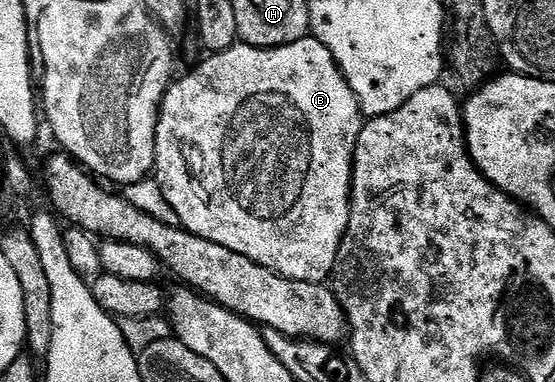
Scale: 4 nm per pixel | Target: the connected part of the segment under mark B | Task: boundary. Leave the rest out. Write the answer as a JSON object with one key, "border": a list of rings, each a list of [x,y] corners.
{"border":[[[312,37],[300,39],[291,45],[271,48],[251,47],[248,43],[238,42],[225,51],[218,51],[205,58],[209,59],[202,58],[196,64],[198,67],[187,72],[181,80],[178,78],[170,82],[161,102],[161,112],[157,115],[155,165],[152,174],[159,189],[163,189],[163,197],[171,201],[171,209],[175,209],[178,224],[191,234],[207,241],[215,241],[215,245],[223,245],[223,249],[231,249],[231,253],[243,253],[243,257],[263,265],[263,269],[271,269],[284,279],[294,279],[297,283],[325,283],[333,274],[335,257],[339,253],[339,245],[343,241],[349,220],[353,150],[363,126],[361,102],[357,100],[351,85],[347,85],[327,45]]]}

